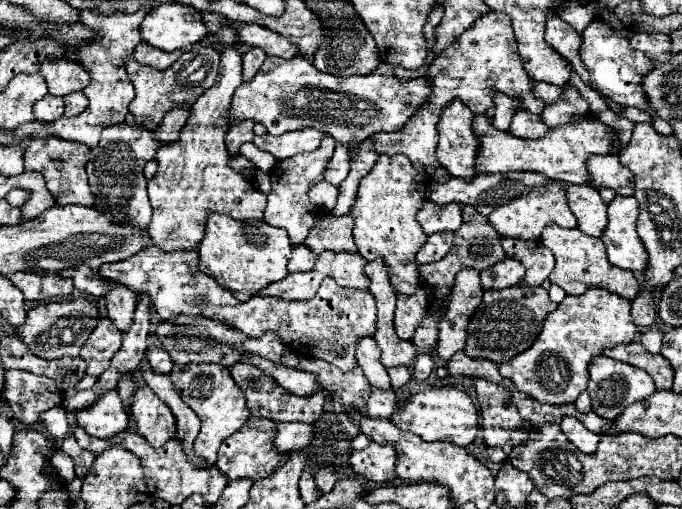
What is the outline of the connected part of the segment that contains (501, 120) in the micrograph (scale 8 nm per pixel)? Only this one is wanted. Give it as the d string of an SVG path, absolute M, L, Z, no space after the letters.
M496 96L496 114L494 114L494 126L498 130L506 130L514 112L516 112L516 100L508 100L508 96Z

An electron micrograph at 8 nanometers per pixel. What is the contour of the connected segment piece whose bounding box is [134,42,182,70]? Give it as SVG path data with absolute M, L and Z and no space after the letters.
M140 42L134 50L134 58L140 62L140 64L146 64L146 66L152 66L156 70L166 70L170 68L178 58L182 56L182 52L160 52L158 48L148 48L148 44Z

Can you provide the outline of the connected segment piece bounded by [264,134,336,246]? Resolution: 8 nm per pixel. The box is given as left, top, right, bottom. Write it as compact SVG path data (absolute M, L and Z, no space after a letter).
M326 134L322 138L320 146L314 152L288 158L284 162L278 162L272 168L272 190L268 194L268 206L264 210L264 222L268 222L270 226L286 228L286 232L288 232L294 246L298 246L298 244L302 244L306 240L308 230L316 222L316 206L310 202L308 190L314 184L324 180L324 170L326 170L328 160L332 158L334 146L336 146L336 140Z

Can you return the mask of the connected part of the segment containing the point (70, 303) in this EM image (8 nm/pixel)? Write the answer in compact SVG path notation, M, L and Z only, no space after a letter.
M88 298L40 304L28 312L26 322L20 328L16 328L16 336L30 348L32 354L46 360L62 356L78 356L98 318L100 318L98 304Z

